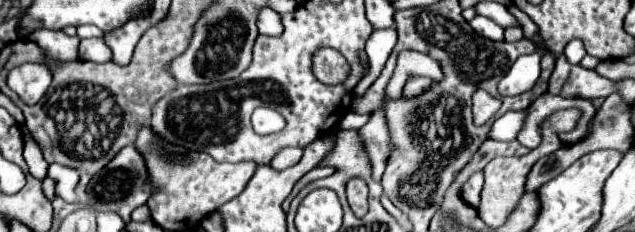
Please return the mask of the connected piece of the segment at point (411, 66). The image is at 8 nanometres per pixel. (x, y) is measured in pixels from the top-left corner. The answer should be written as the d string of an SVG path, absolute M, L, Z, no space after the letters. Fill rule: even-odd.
M409 50L401 52L399 60L397 60L395 74L393 74L391 82L387 84L389 100L395 100L403 92L405 82L409 78L415 78L415 76L425 76L425 78L431 78L431 80L441 80L443 72L441 72L439 64L435 60L431 60L429 56L425 56L425 54L409 52Z

